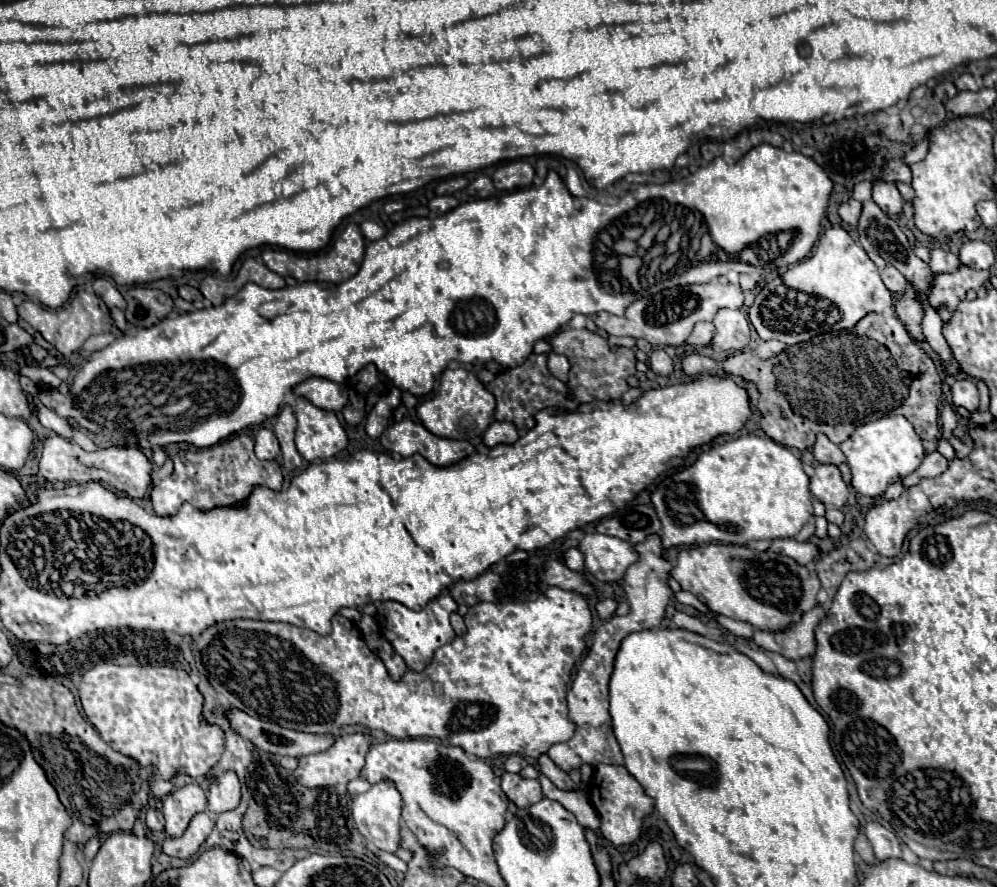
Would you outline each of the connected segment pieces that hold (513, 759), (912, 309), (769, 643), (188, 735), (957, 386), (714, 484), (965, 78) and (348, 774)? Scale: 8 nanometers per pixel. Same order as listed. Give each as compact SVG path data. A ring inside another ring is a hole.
M514 754L514 756L508 756L508 760L504 762L504 768L506 768L508 772L520 772L526 764L528 764L528 762L526 762L526 758L522 758L522 756Z
M908 286L906 292L902 294L900 302L896 304L896 314L900 316L900 320L904 322L904 326L908 328L910 336L914 338L924 338L920 332L920 320L922 320L922 308L920 304L916 304L916 298L912 296L912 288Z
M816 604L808 610L800 622L792 622L784 630L768 632L768 630L754 630L754 642L764 648L778 652L786 658L806 658L816 652L816 628L826 618L826 610Z
M98 662L84 672L78 696L102 740L140 766L154 766L154 776L162 780L172 780L180 772L192 778L206 776L224 752L226 736L220 726L204 718L204 696L186 670Z
M970 378L956 380L952 384L952 402L954 406L962 406L968 412L978 410L978 388Z
M755 433L741 435L720 446L712 446L710 450L702 452L690 468L664 478L652 492L652 504L662 522L664 550L680 544L746 544L748 540L794 538L802 526L812 520L812 496L802 462L782 444Z
M968 72L960 74L960 76L954 80L954 86L956 86L958 90L970 90L970 92L980 90L978 82L976 82L976 80L974 80L974 76L972 76L972 74L968 74Z
M340 734L336 736L336 742L318 754L308 754L308 756L300 756L300 764L294 770L294 776L300 784L304 784L306 788L320 788L320 786L336 786L336 784L348 784L350 780L358 778L364 764L366 764L366 754L368 748L374 746L374 738L370 734Z

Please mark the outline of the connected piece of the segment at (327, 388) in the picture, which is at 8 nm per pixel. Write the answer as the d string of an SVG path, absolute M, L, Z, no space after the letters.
M308 378L294 388L294 394L310 400L314 406L322 410L332 410L332 412L338 412L346 404L340 386L326 378Z

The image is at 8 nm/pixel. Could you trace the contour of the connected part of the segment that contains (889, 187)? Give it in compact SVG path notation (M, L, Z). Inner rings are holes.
M878 182L874 186L874 194L872 194L872 200L880 206L882 212L886 212L888 216L898 216L902 212L902 206L904 206L904 200L898 192L898 188L890 182Z

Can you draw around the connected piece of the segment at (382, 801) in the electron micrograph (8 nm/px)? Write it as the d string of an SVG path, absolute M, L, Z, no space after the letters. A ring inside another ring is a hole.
M384 780L352 800L352 818L360 834L366 840L370 840L376 848L384 852L396 852L400 842L400 808L402 808L400 792L396 792L396 786L390 780Z

